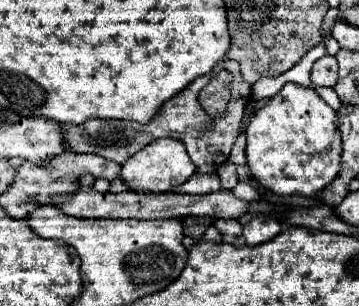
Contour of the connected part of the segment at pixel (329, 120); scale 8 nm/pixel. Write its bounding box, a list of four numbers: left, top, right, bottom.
[246,84,342,198]

